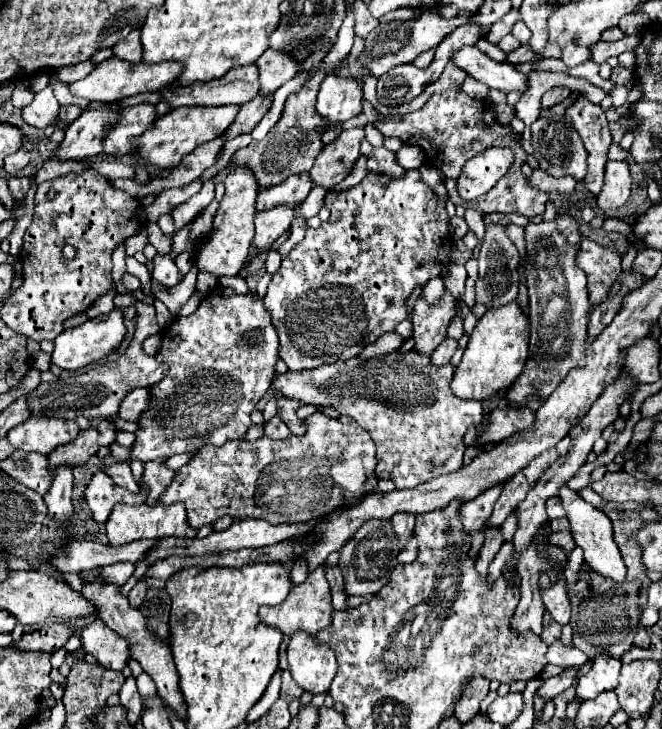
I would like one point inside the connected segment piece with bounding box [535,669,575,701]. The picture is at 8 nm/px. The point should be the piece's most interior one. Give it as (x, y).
(554, 686)

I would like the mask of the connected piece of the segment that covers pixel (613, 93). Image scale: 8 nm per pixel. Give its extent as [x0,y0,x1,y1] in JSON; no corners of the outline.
[608,85,629,108]

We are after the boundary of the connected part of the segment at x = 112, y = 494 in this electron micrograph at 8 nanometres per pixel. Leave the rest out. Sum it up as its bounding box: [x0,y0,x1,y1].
[85,471,149,524]

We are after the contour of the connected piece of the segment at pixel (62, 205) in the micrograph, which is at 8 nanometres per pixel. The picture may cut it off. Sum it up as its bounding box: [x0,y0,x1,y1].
[3,171,145,343]

